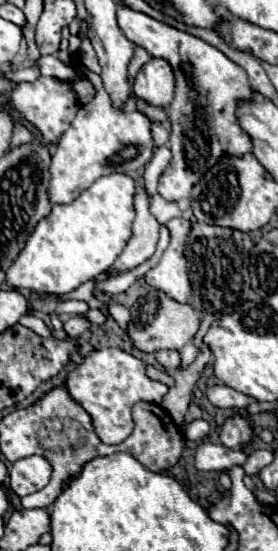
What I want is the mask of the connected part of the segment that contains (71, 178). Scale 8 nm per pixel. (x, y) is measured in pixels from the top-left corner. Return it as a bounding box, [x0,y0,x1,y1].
[49,65,155,203]

